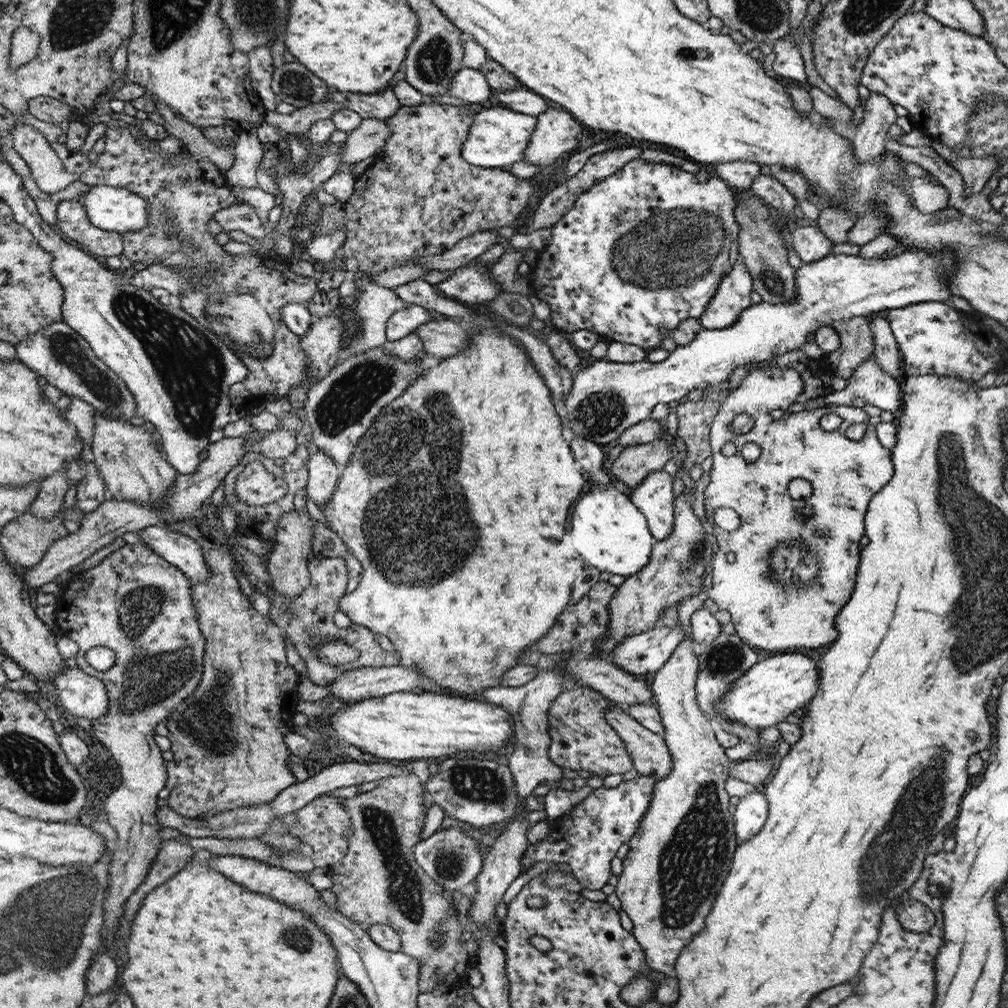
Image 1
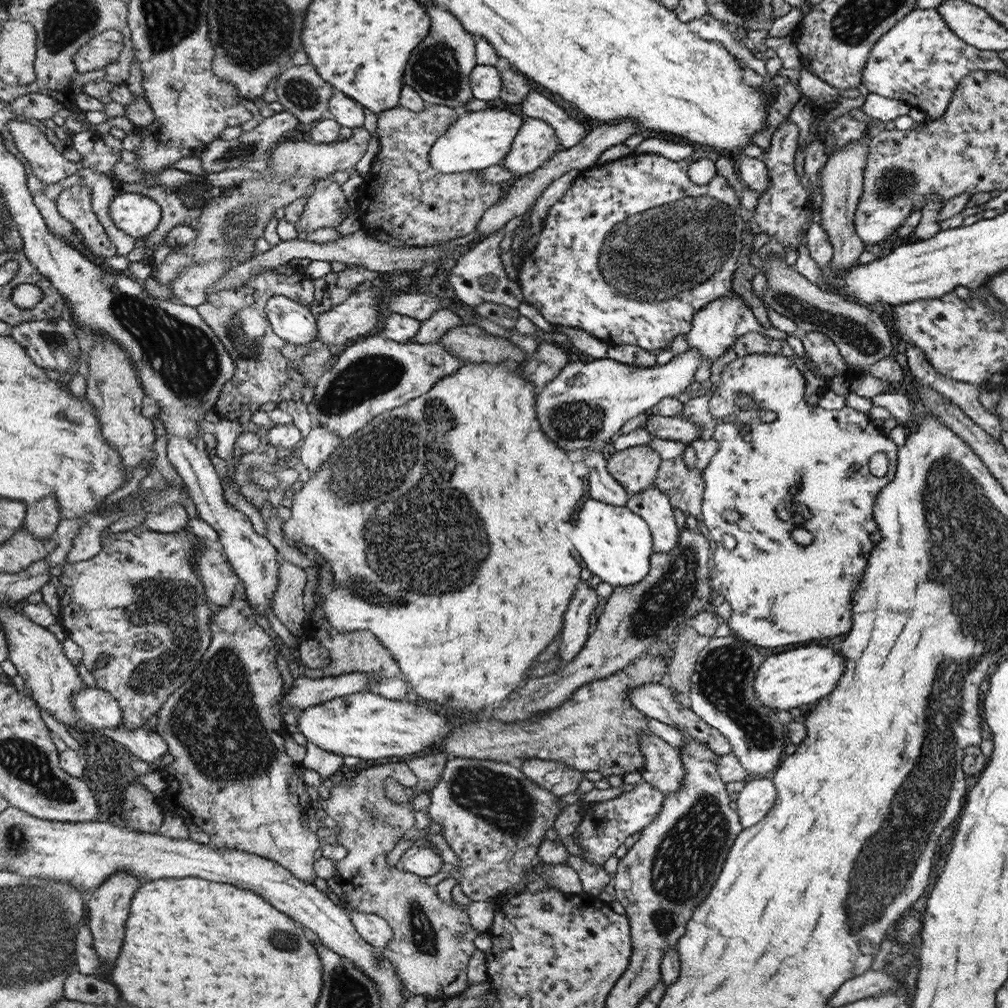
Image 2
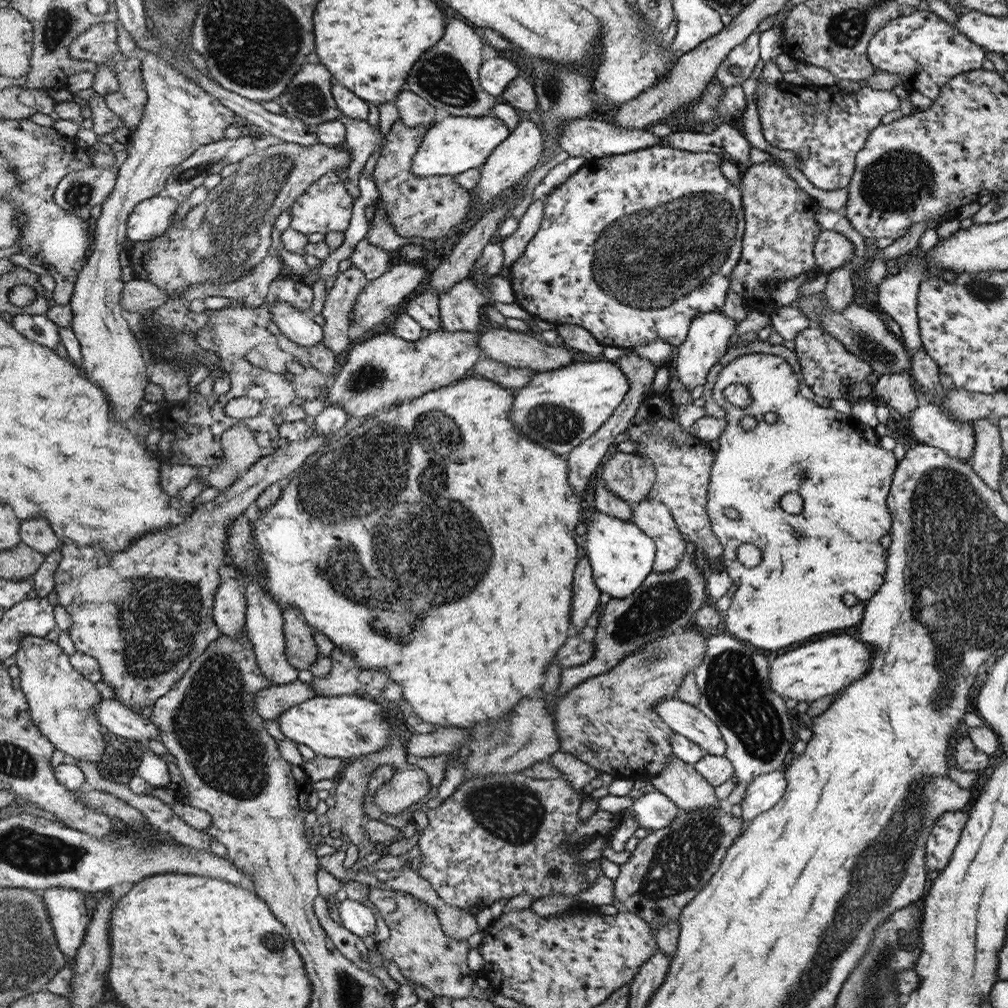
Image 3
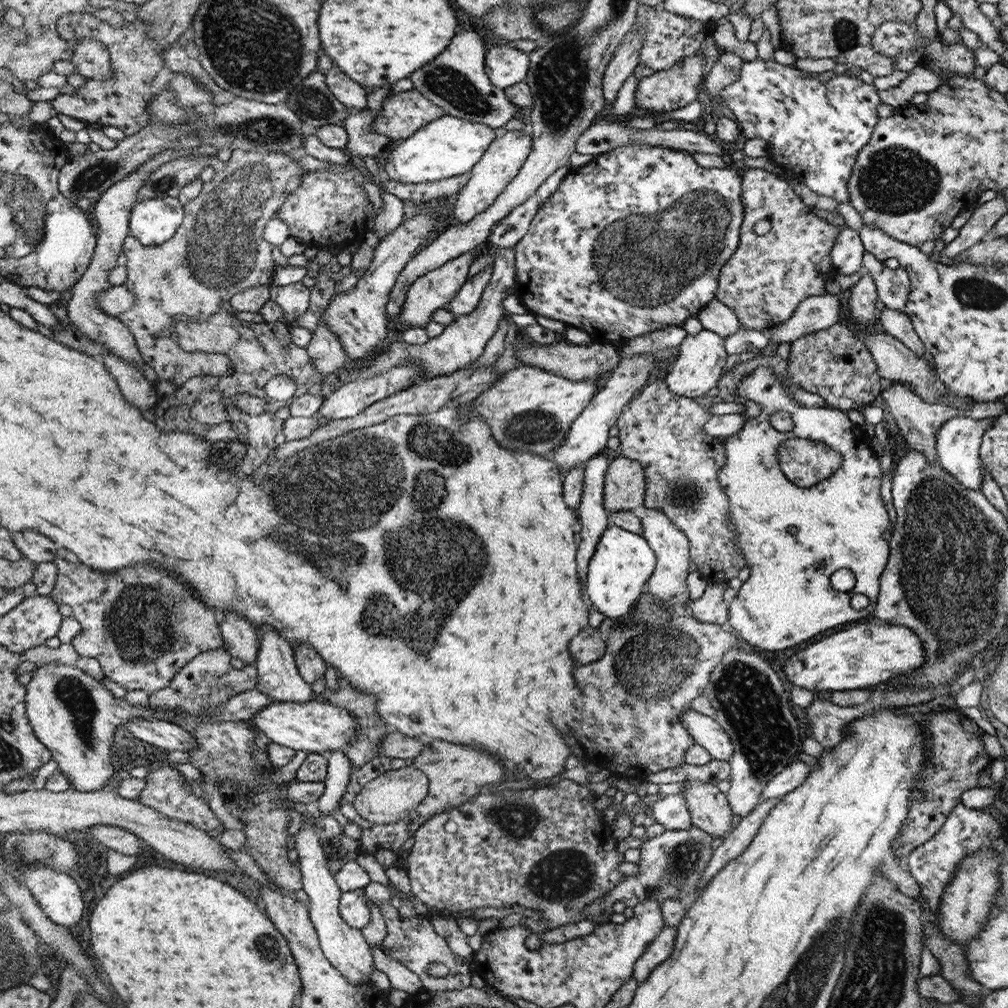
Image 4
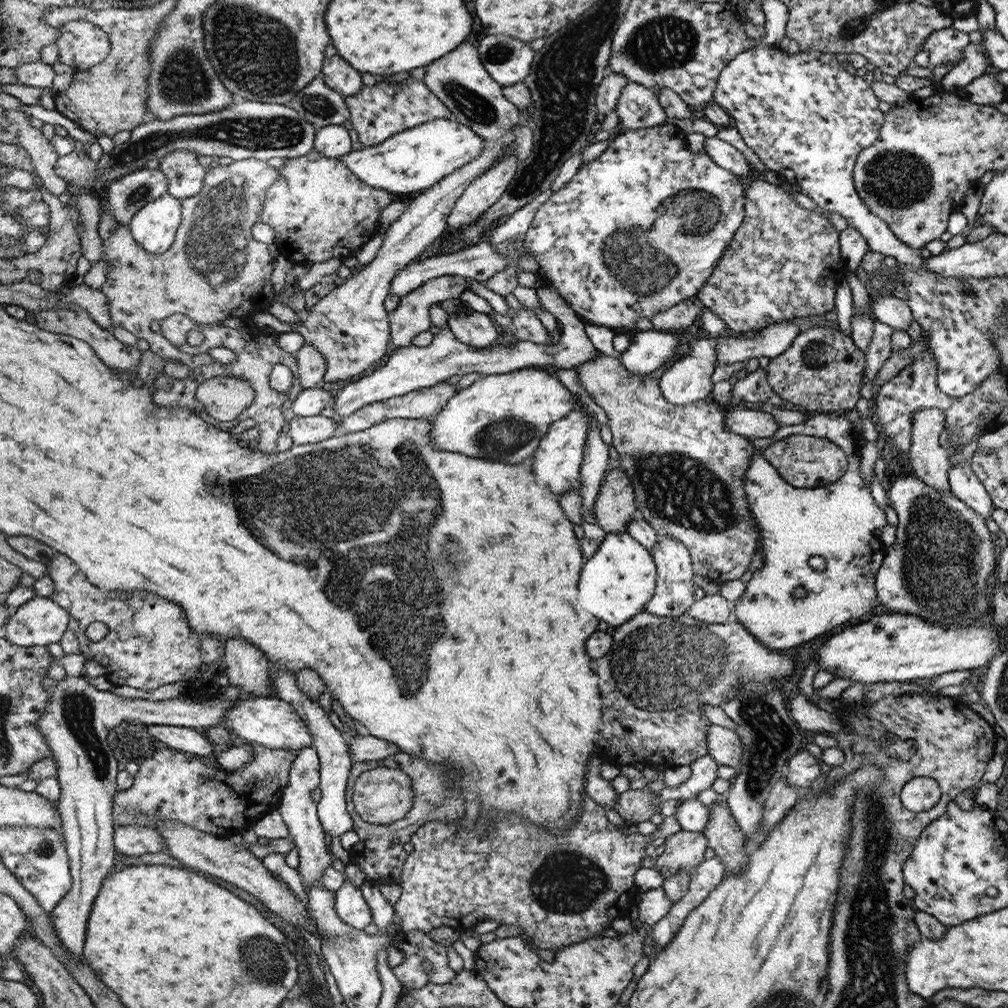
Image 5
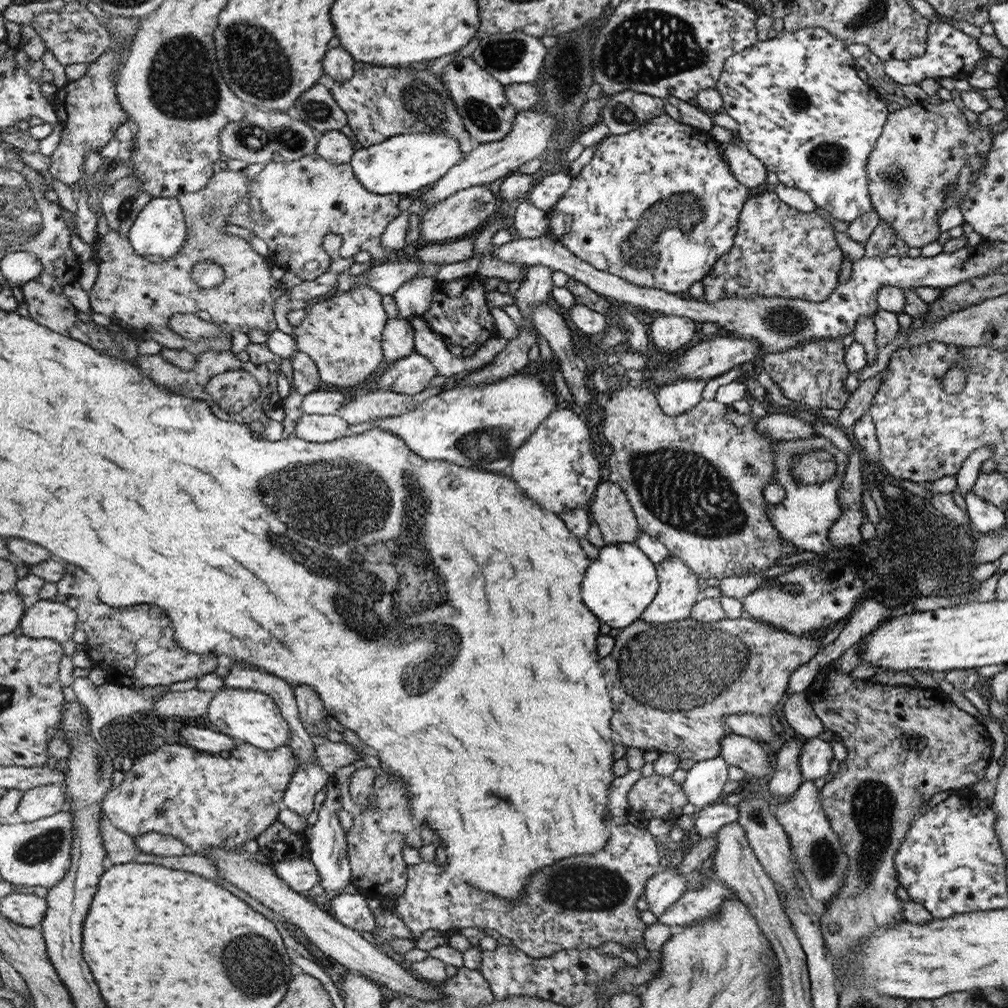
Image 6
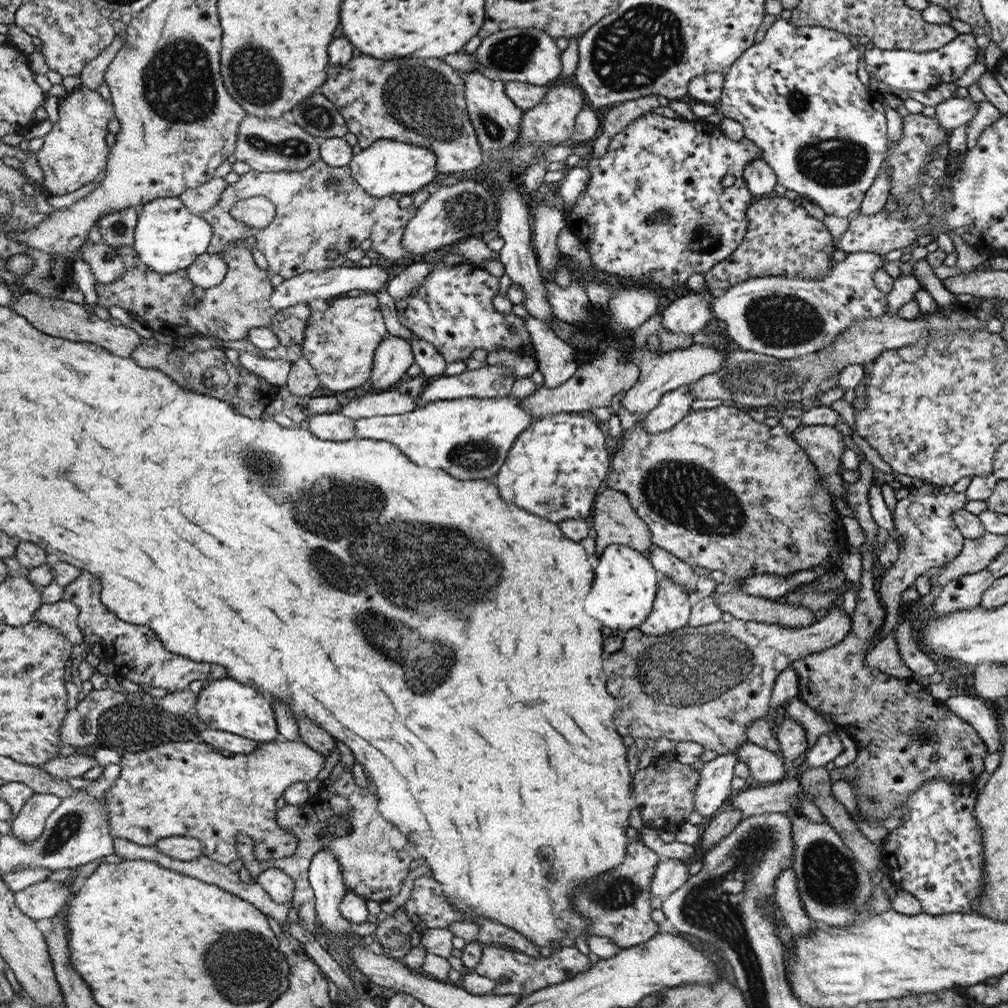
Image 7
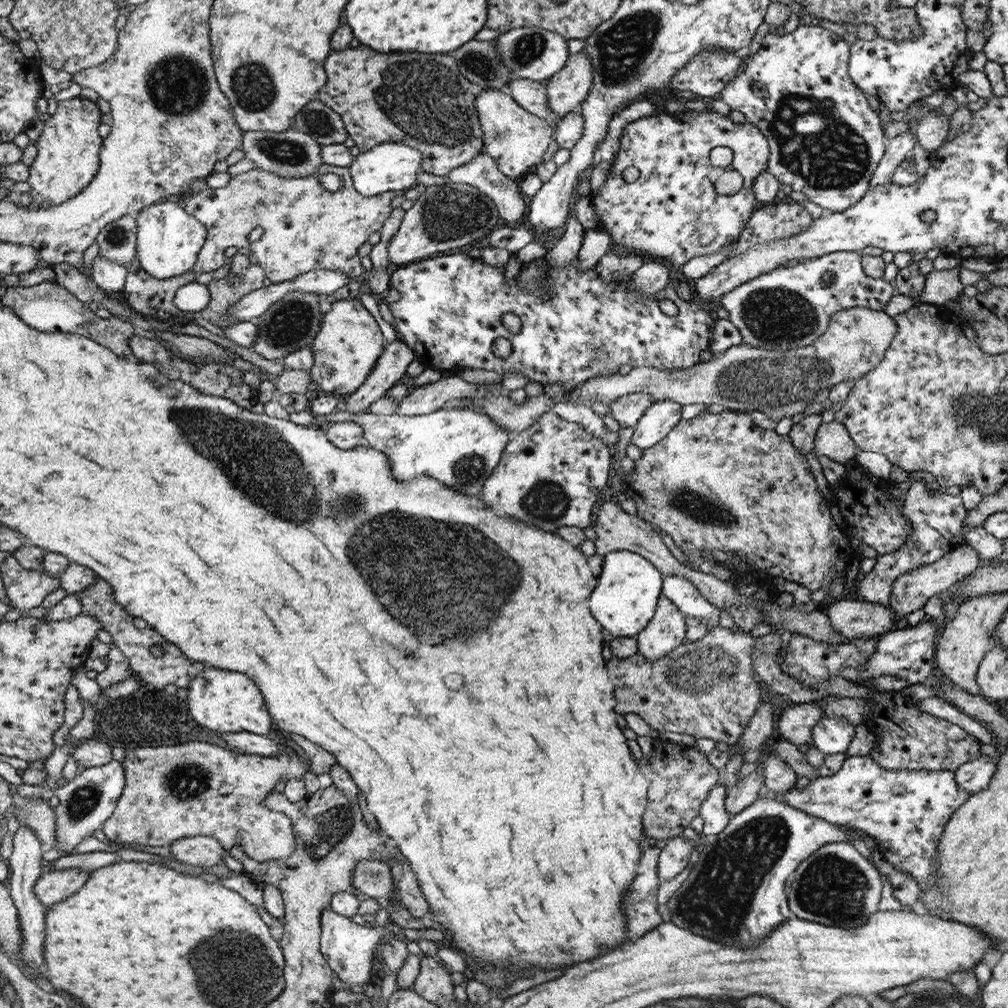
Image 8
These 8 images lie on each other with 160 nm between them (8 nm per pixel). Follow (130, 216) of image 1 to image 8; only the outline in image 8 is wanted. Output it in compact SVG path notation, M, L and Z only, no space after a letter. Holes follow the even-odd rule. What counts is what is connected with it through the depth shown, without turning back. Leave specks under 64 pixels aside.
M180 199L154 203L141 210L137 217L137 260L148 274L164 280L194 270L208 232L205 225L182 206Z

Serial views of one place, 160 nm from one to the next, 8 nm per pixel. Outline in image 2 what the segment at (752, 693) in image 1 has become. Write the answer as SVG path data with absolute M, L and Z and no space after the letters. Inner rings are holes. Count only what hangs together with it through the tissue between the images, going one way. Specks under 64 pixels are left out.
M825 645L796 648L784 654L768 656L761 665L754 682L755 696L766 706L776 710L798 708L812 704L834 690L845 669L845 662L837 650Z

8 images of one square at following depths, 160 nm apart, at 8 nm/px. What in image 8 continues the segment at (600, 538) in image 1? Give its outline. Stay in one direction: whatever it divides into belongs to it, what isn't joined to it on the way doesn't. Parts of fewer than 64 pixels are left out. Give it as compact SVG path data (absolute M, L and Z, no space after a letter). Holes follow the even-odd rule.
M627 550L610 553L605 558L604 572L598 577L598 590L590 598L590 610L598 614L598 622L615 637L635 637L644 630L657 610L662 576L657 568L642 555Z

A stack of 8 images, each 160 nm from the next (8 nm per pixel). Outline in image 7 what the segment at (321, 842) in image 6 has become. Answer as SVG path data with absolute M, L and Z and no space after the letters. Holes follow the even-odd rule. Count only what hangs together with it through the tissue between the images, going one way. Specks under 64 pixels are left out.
M328 848L322 849L316 856L313 857L312 864L309 866L309 881L312 883L313 890L316 892L316 909L317 922L321 929L322 941L329 941L339 936L346 936L346 934L357 934L358 936L369 936L376 933L378 924L386 918L384 913L372 917L366 923L356 925L350 923L350 920L344 919L340 913L339 904L342 902L344 895L347 893L346 885L343 881L342 871L335 857L335 854Z

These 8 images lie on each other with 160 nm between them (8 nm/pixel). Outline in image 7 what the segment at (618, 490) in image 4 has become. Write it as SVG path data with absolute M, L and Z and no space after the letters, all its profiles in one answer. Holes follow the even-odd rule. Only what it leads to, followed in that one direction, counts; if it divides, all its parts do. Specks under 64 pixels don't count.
M607 488L600 493L596 504L594 504L594 515L592 518L597 532L597 537L595 538L597 558L605 552L607 546L617 544L633 547L634 550L639 550L646 556L652 553L654 544L649 525L636 514L628 496L622 491Z

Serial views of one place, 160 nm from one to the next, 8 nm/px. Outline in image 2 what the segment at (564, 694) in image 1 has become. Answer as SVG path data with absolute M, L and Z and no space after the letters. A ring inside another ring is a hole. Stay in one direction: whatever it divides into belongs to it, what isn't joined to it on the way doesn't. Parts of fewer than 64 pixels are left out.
M652 651L643 653L624 669L604 677L597 681L589 682L581 686L572 697L566 700L564 705L558 709L547 712L546 715L534 717L529 721L516 721L505 723L492 720L482 724L470 723L463 724L461 728L455 728L441 745L435 746L431 752L442 752L449 757L486 759L502 763L508 762L513 758L541 758L542 760L560 760L568 766L572 766L579 772L596 771L601 772L605 777L615 774L624 774L634 771L641 771L644 768L646 758L642 753L641 736L649 732L649 718L645 712L637 709L629 698L630 692L642 685L650 683L667 683L669 654L657 654Z

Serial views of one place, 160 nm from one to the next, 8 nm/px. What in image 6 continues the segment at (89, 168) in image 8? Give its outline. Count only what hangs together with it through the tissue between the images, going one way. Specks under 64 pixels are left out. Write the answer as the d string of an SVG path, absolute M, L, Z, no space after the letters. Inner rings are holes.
M107 13L102 23L112 32L115 38L114 45L96 61L89 64L89 71L84 76L60 87L51 103L53 109L57 111L58 120L63 125L64 131L61 132L58 149L50 156L51 165L46 174L69 186L85 178L82 165L84 158L94 151L100 153L98 149L106 146L112 138L115 138L116 128L129 120L129 114L118 104L116 80L118 70L136 38L140 21L138 17L130 20L128 17Z

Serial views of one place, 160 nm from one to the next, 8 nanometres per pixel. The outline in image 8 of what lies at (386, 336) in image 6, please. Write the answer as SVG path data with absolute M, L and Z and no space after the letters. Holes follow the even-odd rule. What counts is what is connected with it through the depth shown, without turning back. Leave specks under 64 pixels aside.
M398 338L392 341L381 354L368 380L350 394L346 401L347 411L366 413L376 399L386 396L390 388L404 378L406 368L415 359L415 352L405 342Z

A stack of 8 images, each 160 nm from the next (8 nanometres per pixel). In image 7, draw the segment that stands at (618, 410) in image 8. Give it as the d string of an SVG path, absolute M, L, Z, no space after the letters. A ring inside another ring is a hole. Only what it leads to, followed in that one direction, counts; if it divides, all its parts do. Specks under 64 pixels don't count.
M694 344L688 348L674 349L667 353L632 349L627 355L636 366L639 366L640 377L636 384L631 386L631 389L628 389L628 392L622 397L620 405L638 416L644 416L658 404L666 392L676 390L682 385L693 384L709 372L716 372L725 363L728 353L730 350L721 353L719 350L703 344Z

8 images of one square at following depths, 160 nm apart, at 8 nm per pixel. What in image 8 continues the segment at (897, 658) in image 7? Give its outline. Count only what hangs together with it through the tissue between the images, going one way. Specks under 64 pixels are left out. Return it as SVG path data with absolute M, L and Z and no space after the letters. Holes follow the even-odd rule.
M966 544L955 547L954 550L951 550L942 558L939 558L936 562L918 566L918 569L900 575L900 577L894 581L894 585L892 585L888 607L893 609L897 620L900 620L900 624L903 625L906 616L923 608L928 598L943 590L948 590L954 584L968 577L970 573L976 571L982 564L978 551L974 550L970 545Z

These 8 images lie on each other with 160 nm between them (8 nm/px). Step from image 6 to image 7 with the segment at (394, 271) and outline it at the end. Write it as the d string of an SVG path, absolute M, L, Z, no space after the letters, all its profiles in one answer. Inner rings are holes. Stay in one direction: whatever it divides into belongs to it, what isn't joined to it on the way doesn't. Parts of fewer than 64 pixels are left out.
M370 265L369 267L334 267L324 270L312 270L298 276L284 280L275 286L274 292L269 296L269 305L277 311L294 304L310 303L312 300L328 300L334 298L343 292L350 290L365 290L367 293L377 293L380 288L384 288L384 284L388 282L388 272L384 270L384 266Z

